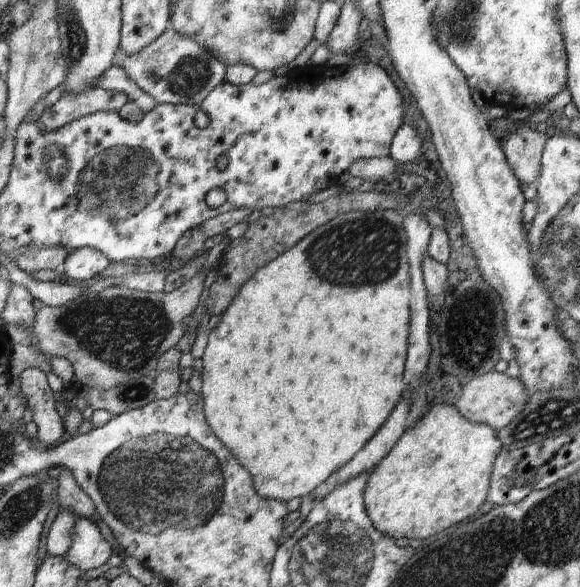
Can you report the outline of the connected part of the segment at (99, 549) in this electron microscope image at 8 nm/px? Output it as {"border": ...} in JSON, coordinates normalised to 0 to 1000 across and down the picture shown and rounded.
{"border":[[[133,877],[122,910],[122,930],[110,945],[116,957],[148,973],[178,964],[195,944],[195,930],[178,917],[167,893]]]}

